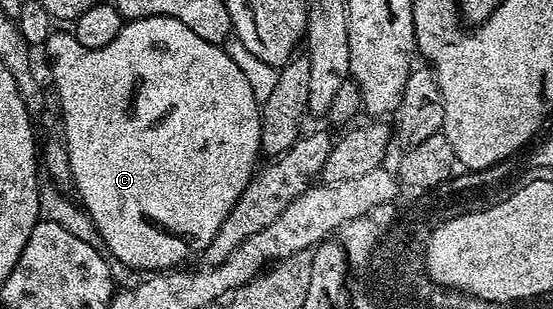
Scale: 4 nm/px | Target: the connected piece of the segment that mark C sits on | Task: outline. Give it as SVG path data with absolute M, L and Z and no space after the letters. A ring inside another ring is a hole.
M140 17L123 24L120 35L108 43L108 47L89 49L76 43L73 32L51 32L46 40L44 52L50 56L50 73L54 76L54 89L58 92L58 105L62 108L62 129L66 132L64 144L68 151L70 181L78 192L77 200L81 208L92 219L96 231L100 231L105 252L115 262L127 265L130 269L150 269L146 271L169 271L187 264L189 257L202 255L213 237L220 231L224 219L228 218L233 205L255 175L259 164L262 140L262 110L248 79L240 72L240 67L228 59L225 48L208 43L196 35L180 19L171 17Z

